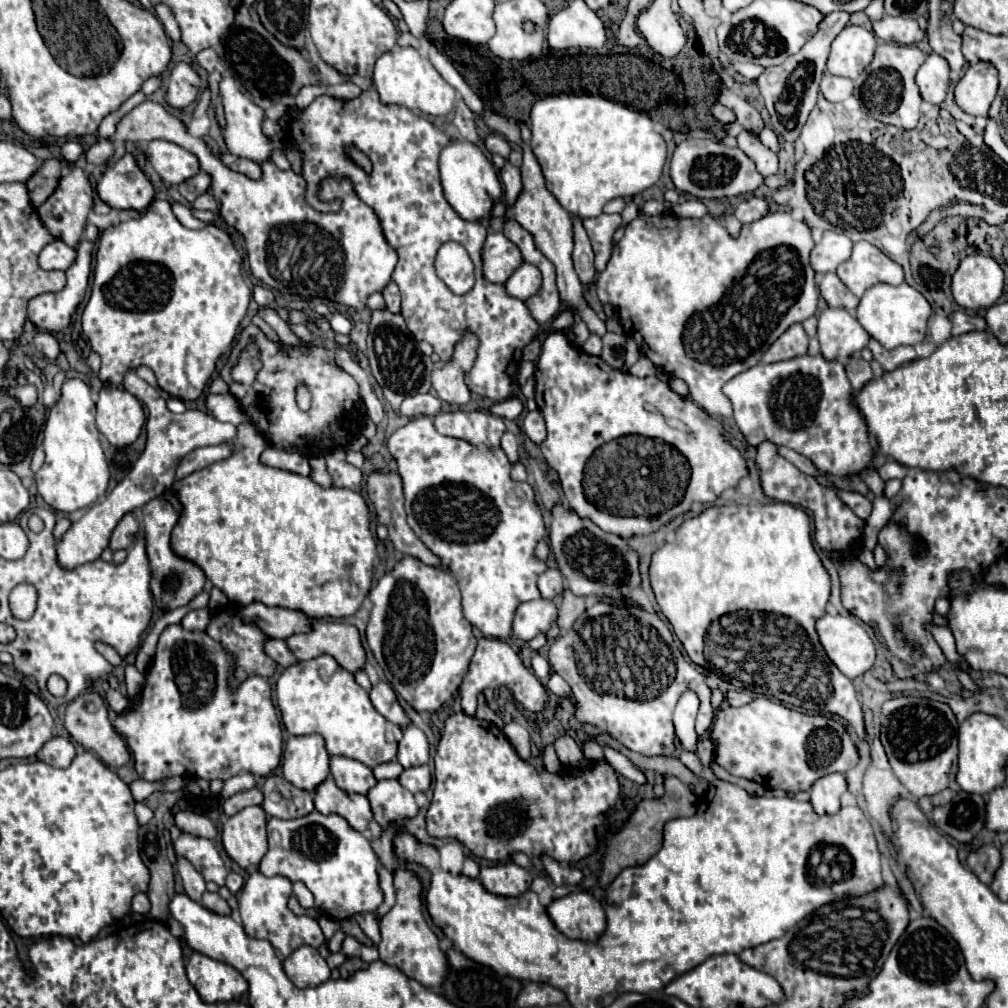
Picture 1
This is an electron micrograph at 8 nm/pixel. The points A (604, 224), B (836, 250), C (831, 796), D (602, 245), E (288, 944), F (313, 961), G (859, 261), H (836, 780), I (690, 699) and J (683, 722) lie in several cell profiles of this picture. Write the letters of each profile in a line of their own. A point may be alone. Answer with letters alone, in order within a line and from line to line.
A D
B
C H
E
F
G
I J

